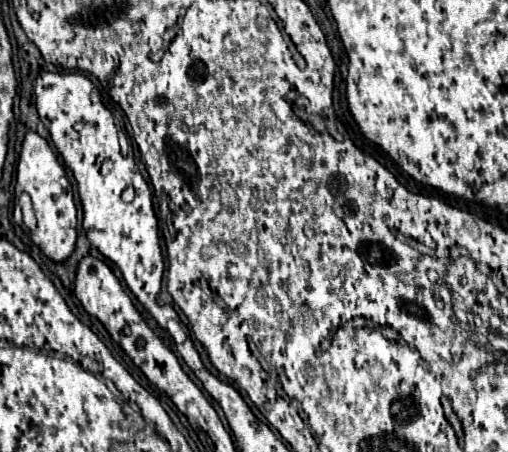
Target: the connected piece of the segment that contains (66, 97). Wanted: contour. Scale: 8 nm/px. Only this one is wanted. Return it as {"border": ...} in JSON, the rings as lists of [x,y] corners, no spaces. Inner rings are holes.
{"border":[[[42,73],[36,79],[34,95],[40,121],[50,131],[52,143],[64,163],[72,169],[78,183],[84,209],[82,225],[88,229],[90,243],[118,265],[130,291],[158,321],[158,325],[164,327],[168,319],[176,319],[178,315],[170,305],[158,303],[164,261],[158,245],[158,221],[152,209],[152,193],[134,159],[130,155],[122,155],[114,117],[104,107],[100,91],[80,73]],[[126,187],[134,187],[136,191],[132,203],[122,201],[122,191]]]}

